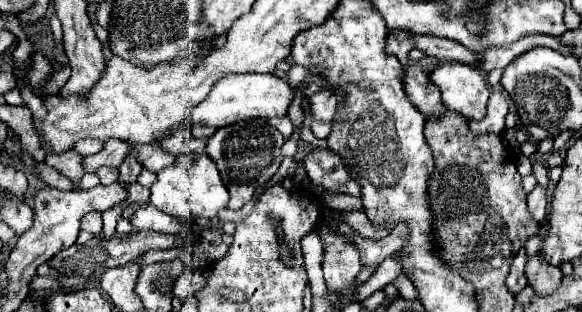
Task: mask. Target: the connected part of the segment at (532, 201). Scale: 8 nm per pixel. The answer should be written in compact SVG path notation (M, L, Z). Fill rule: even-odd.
M535 186L535 190L527 196L527 206L529 206L529 212L531 216L543 224L545 220L545 214L547 214L547 198L545 198L545 190L541 186Z

